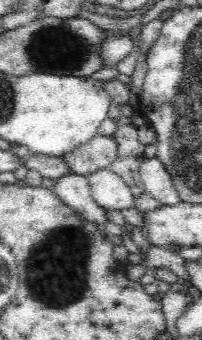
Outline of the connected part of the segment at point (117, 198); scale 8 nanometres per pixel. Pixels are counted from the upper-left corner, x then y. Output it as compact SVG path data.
M110 167L98 170L97 172L93 172L93 174L88 174L85 177L88 180L88 183L89 183L89 186L90 186L91 196L93 197L93 200L97 203L97 205L99 205L101 208L104 208L106 210L121 210L122 211L122 210L127 210L129 208L135 208L135 209L137 209L137 212L139 212L139 214L141 214L142 220L143 220L143 226L144 226L144 220L146 219L147 212L144 212L143 210L138 210L138 208L136 208L136 198L133 196L133 193L131 192L131 189L129 188L129 185L120 176L117 176L117 173L113 172L110 169Z

